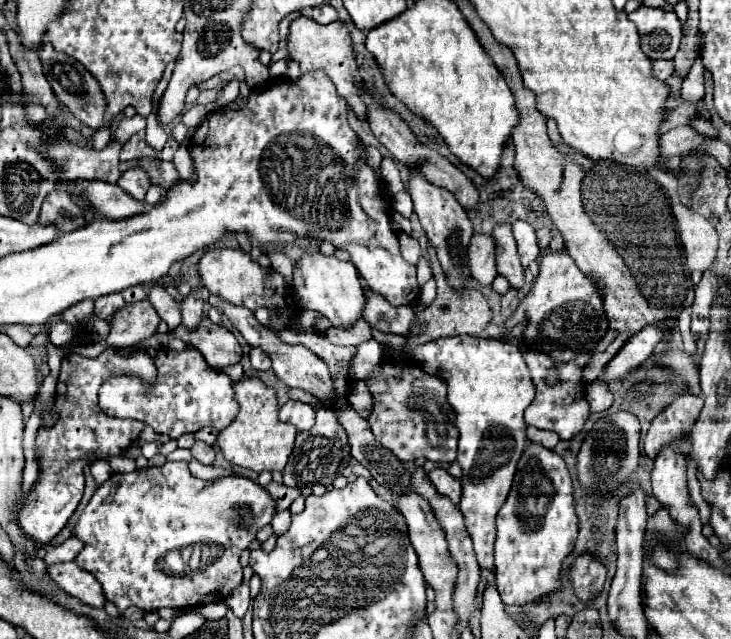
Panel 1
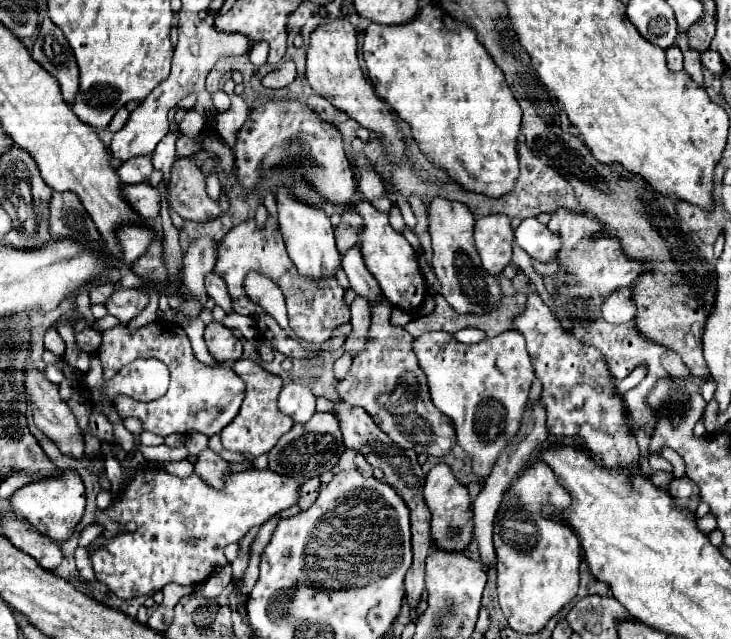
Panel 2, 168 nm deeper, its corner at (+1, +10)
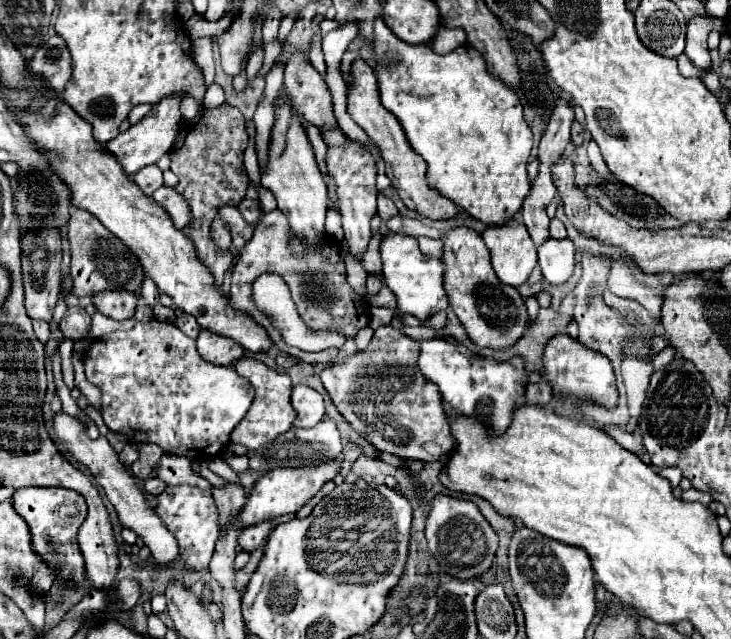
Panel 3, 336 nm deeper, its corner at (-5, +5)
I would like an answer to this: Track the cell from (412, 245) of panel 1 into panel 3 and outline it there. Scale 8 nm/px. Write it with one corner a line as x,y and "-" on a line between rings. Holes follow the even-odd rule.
380,192
380,194
378,194
378,216
386,222
386,220
390,220
390,218
396,216
396,214
398,214
398,210
396,210
394,202

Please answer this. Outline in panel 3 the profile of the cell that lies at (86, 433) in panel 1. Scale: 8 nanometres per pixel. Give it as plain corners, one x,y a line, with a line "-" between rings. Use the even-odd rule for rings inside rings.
18,488
12,496
14,510
30,526
30,540
34,542
34,552
54,566
54,582
78,588
86,580
84,558
76,544
78,528
86,518
86,500
68,488

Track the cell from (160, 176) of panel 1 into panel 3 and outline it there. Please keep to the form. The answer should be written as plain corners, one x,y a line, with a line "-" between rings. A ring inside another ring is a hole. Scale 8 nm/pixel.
224,206
218,210
218,214
228,222
230,226
230,232
232,232
232,240
234,240
234,248
236,250
242,250
242,246
252,238
252,232
254,232
254,226
248,224
242,214
238,212
238,208
234,206

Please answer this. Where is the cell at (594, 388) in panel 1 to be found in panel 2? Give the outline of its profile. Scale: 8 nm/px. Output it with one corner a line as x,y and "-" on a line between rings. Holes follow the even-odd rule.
638,367
638,369
636,369
636,371
632,371
632,373
622,381
622,383
618,383
618,385
616,385
616,391
622,395
622,393
626,393
628,389
636,387
644,377
646,377
646,369
644,369
644,367

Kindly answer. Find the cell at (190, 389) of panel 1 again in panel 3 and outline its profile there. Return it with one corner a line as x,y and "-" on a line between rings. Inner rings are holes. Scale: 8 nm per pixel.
152,318
150,322
136,322
130,330
114,330
102,338
92,340
84,354
86,378
102,392
100,414
108,430
124,434
128,442
152,442
168,456
186,456
190,460
214,458
230,442
230,432
244,418
252,400
254,388
232,366
208,364
196,350
196,342
188,338
174,324

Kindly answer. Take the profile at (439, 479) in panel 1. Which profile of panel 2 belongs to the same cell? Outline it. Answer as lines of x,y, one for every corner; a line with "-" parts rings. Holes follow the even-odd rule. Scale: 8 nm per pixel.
438,463
432,467
424,487
424,499
432,511
432,543
440,545
442,549
456,549
464,551
474,541
474,523
472,523
472,501
468,497
468,489
454,477
448,465

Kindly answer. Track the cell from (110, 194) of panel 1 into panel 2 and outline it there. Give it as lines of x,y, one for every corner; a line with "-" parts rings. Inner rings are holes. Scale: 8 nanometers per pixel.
148,183
140,185
122,185
120,187
124,199
136,211
142,219
156,219
160,215
160,193
156,187
150,187

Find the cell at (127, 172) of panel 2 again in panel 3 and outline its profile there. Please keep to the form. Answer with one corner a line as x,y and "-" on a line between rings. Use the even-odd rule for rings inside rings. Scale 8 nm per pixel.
150,164
150,166
142,168
138,174
132,176
132,180
140,186
140,190
142,190
146,196
152,196
152,192
164,184
162,170
160,170
156,164

